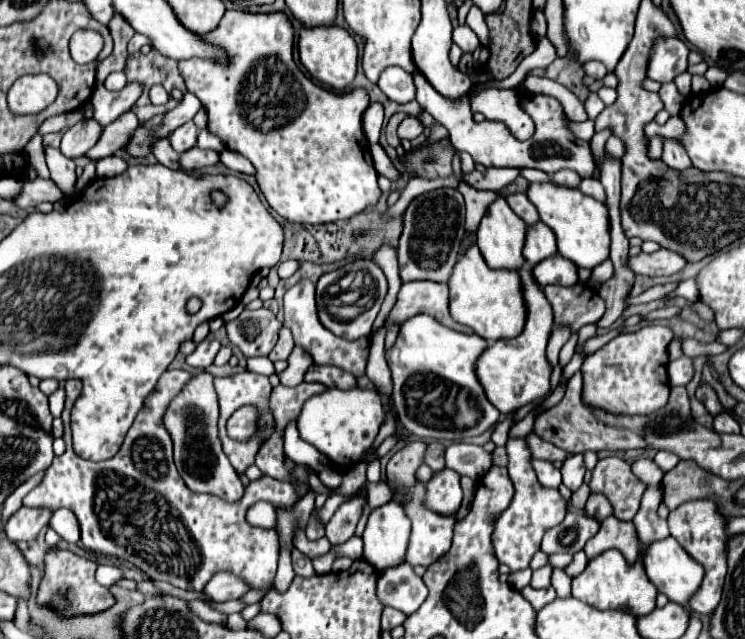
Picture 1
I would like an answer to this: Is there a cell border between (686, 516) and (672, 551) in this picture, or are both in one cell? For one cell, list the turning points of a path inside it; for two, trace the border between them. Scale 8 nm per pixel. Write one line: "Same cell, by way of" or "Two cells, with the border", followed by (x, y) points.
Two cells, with the border (671, 535), (684, 548), (685, 553), (688, 553), (689, 557), (693, 558), (693, 561), (699, 562), (700, 566), (703, 566), (704, 576)

